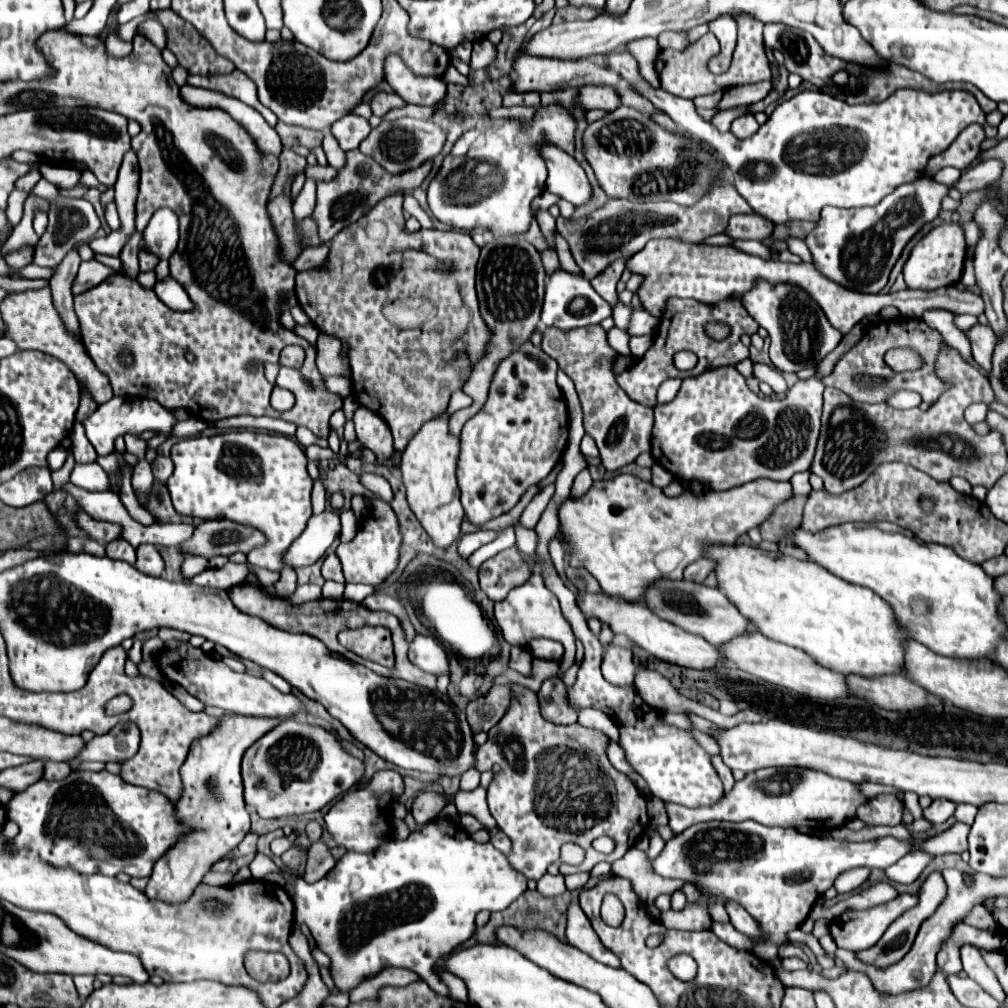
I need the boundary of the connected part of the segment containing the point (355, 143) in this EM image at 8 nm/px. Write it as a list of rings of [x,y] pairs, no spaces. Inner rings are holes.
[[[350,114],[342,120],[338,120],[336,124],[332,124],[332,136],[338,140],[338,144],[344,152],[358,148],[360,142],[368,136],[368,132],[370,132],[368,120],[362,116],[356,116],[356,114]]]

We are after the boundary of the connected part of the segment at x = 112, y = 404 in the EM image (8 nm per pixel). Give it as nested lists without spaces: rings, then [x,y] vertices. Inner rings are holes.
[[[114,396],[112,400],[102,404],[90,418],[86,418],[82,424],[86,428],[88,440],[96,448],[98,456],[108,456],[108,454],[114,452],[114,440],[118,436],[138,434],[138,432],[144,432],[144,430],[158,430],[164,436],[168,436],[172,426],[176,424],[176,420],[164,406],[156,404],[156,400],[134,400],[134,398],[128,398],[128,396]]]

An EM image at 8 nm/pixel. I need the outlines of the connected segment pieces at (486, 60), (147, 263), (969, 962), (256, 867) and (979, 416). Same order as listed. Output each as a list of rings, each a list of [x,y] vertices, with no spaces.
[[[480,40],[474,42],[474,50],[472,50],[472,58],[470,58],[470,70],[480,70],[486,68],[488,64],[492,64],[492,60],[496,58],[496,46],[490,40]]]
[[[140,250],[140,272],[148,272],[148,270],[154,270],[158,264],[158,256],[146,252],[146,250]]]
[[[962,946],[960,950],[960,958],[962,958],[962,966],[964,972],[976,980],[988,994],[992,994],[998,1002],[1004,1002],[1006,994],[1000,988],[1000,982],[996,980],[996,974],[986,966],[984,958],[980,956],[980,950],[976,946]]]
[[[258,852],[256,856],[254,856],[254,860],[250,862],[250,870],[252,870],[252,876],[258,880],[262,880],[266,874],[270,874],[270,872],[278,872],[280,868],[268,858],[268,856],[264,856],[262,852]]]
[[[970,404],[966,408],[966,420],[970,424],[976,424],[976,422],[982,422],[986,418],[986,412],[988,412],[988,406],[986,404]]]

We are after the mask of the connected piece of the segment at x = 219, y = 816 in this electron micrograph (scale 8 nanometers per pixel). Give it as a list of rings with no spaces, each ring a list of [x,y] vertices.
[[[224,714],[218,718],[218,726],[208,736],[192,742],[190,754],[180,768],[184,794],[176,802],[176,816],[180,822],[196,828],[196,832],[182,838],[154,864],[154,872],[144,892],[148,898],[164,900],[166,904],[182,904],[188,896],[192,896],[210,866],[222,860],[244,840],[250,830],[250,814],[242,796],[240,760],[244,752],[276,724],[280,724],[280,720]]]

